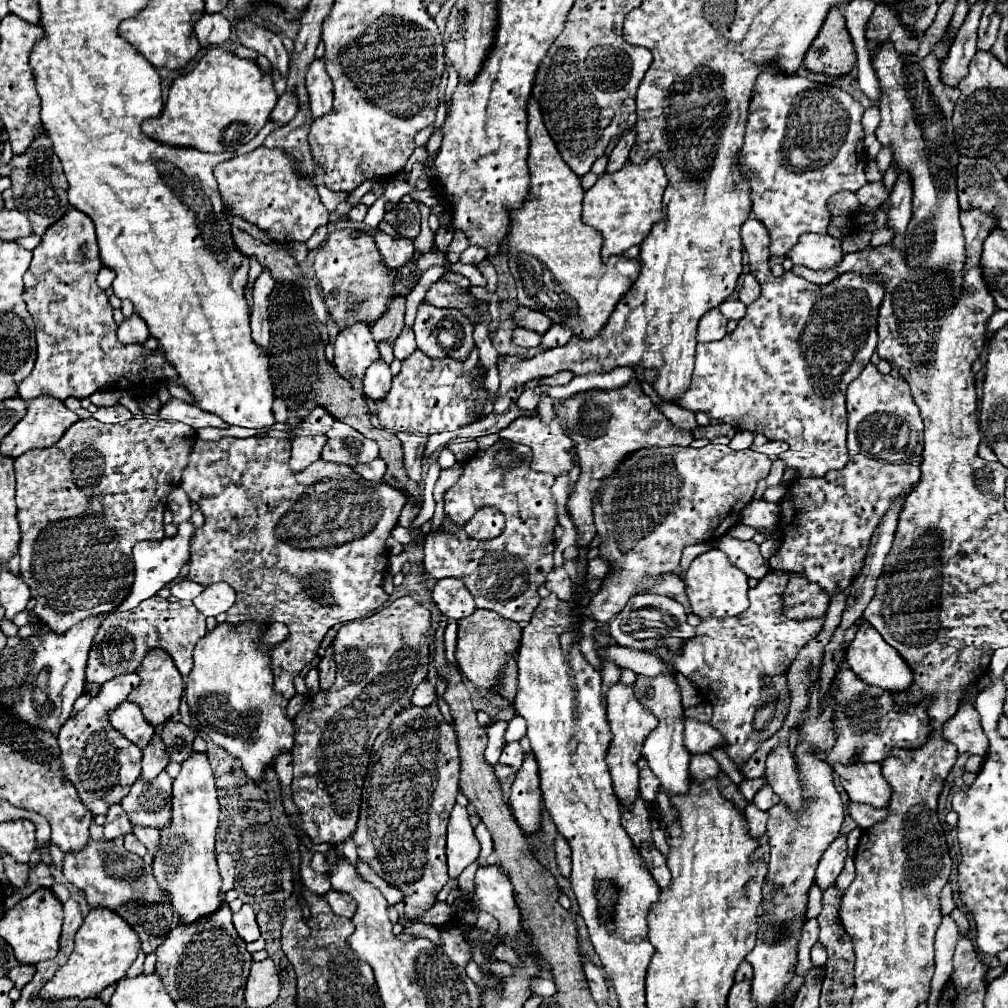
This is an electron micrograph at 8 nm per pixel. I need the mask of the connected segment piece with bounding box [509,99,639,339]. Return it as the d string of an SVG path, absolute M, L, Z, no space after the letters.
M531 99L531 151L529 151L529 167L531 167L531 191L521 209L511 211L511 231L509 231L509 269L517 285L517 303L529 309L545 313L553 323L563 323L571 327L577 337L591 339L605 327L617 303L627 295L633 285L629 275L635 275L633 269L639 267L639 259L629 259L625 255L611 255L611 259L603 261L601 245L603 235L593 231L581 221L581 199L585 189L581 185L581 177L575 175L567 163L563 163L553 139L549 137L545 123L541 119L539 103Z

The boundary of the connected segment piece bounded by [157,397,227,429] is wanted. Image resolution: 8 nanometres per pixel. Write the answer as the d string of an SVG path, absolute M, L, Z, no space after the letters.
M169 399L167 403L163 403L157 411L159 419L165 421L181 421L193 429L203 429L203 427L227 427L227 423L223 423L217 415L211 415L209 411L203 411L187 401L181 399Z

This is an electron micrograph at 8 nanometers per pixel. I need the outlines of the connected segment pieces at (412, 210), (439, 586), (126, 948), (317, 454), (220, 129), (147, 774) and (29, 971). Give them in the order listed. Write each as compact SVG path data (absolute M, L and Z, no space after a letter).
M397 203L391 211L385 213L383 217L397 233L401 233L403 237L415 239L419 235L419 209L417 205L411 203Z
M441 579L433 587L433 601L447 619L463 619L475 611L475 601L471 593L463 587L459 579Z
M107 907L91 909L85 917L83 925L75 933L75 951L71 953L69 961L59 967L59 971L53 975L53 979L39 991L43 999L65 999L65 997L95 997L99 995L107 985L119 981L125 977L127 967L135 961L139 947L139 937L115 911Z
M301 435L301 437L295 437L291 459L289 459L291 471L303 471L313 461L321 459L323 443L327 443L325 435L317 435L317 437L303 437Z
M213 47L191 73L173 81L161 115L145 119L141 129L159 143L195 147L205 153L223 153L249 143L263 129L275 103L277 95L269 73L261 71L259 65L249 59Z
M155 735L151 739L151 743L143 749L143 771L141 771L141 779L143 781L151 781L165 767L167 767L167 751L163 749L159 735Z
M17 965L7 973L7 977L15 983L15 989L21 989L33 977L33 973L35 973L33 965Z

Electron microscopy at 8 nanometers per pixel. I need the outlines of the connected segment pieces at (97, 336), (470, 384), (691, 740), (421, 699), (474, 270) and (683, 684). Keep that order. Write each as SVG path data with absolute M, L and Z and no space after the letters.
M73 207L67 209L67 215L53 223L41 243L33 249L33 259L29 271L35 275L37 285L23 291L23 299L35 323L35 337L37 337L37 361L31 375L19 385L19 395L29 401L41 395L51 395L55 399L65 401L67 397L87 397L97 389L117 387L117 389L131 389L139 387L141 383L161 379L177 379L175 369L167 363L161 351L149 351L141 345L123 345L117 341L117 325L113 321L113 307L107 299L107 293L97 287L95 277L101 269L99 249L95 239L93 221L83 215L83 211L75 211Z
M415 349L407 359L401 361L401 373L393 377L391 391L383 399L375 401L381 427L393 435L399 431L435 435L443 431L457 431L473 423L479 415L483 415L485 403L495 399L483 387L481 369L483 367L477 365L473 371L465 373L461 359L431 359L423 355L423 351Z
M685 717L685 731L683 731L683 743L689 749L691 755L697 753L709 753L713 747L723 745L723 737L719 731L715 731L711 725L705 725L693 717Z
M425 679L423 683L419 683L419 687L413 693L413 705L427 707L427 705L431 705L435 701L435 697L437 697L435 695L435 685Z
M446 260L445 265L449 269L451 269L453 272L460 273L465 277L467 277L472 286L486 287L487 281L483 277L483 275L480 273L476 265L462 264L461 262L457 262L453 264L453 263L450 263L448 260Z
M677 671L673 673L673 677L675 677L677 685L679 685L683 707L693 707L693 705L697 705L697 703L701 701L701 695L699 695L697 687L693 687L693 685L689 683L689 679L687 679L687 677L683 677L683 675L679 675Z

